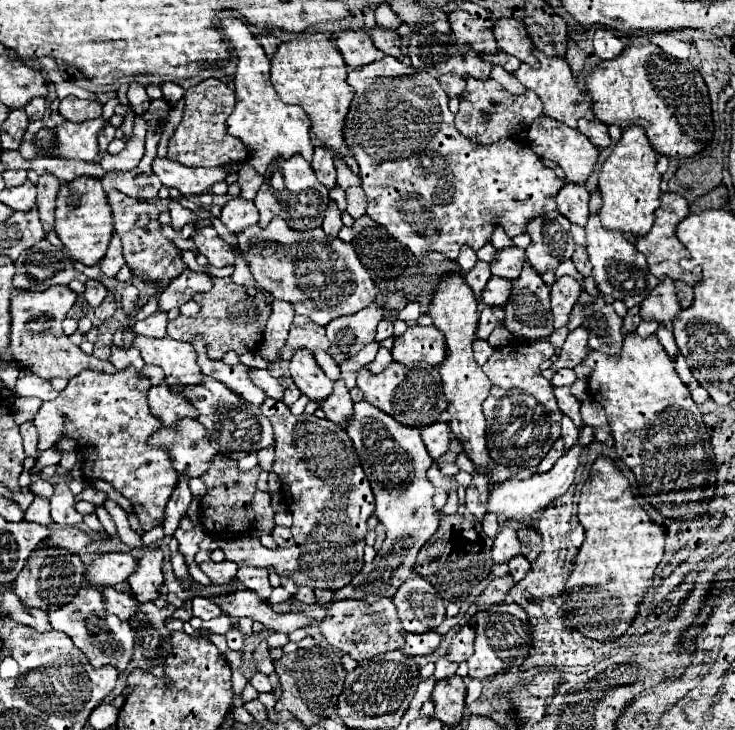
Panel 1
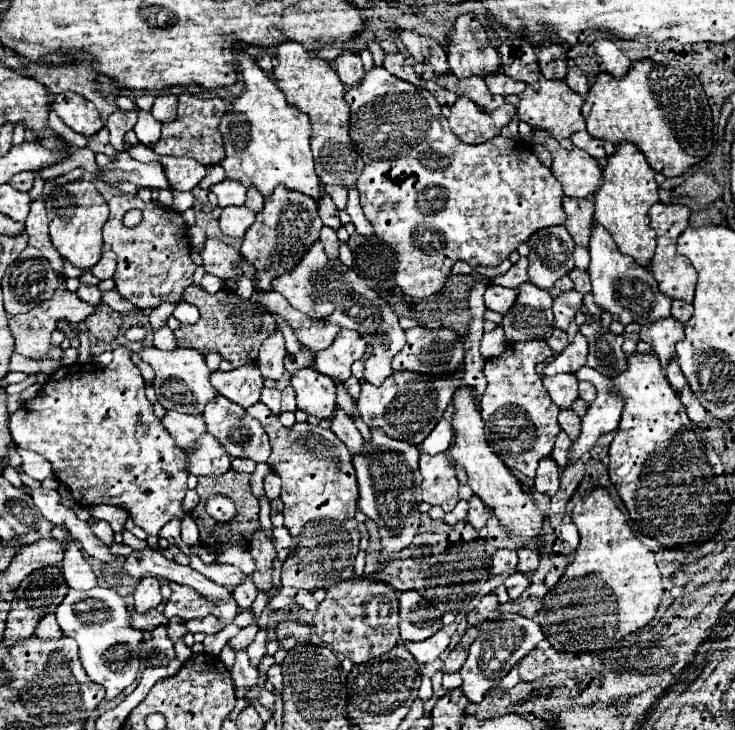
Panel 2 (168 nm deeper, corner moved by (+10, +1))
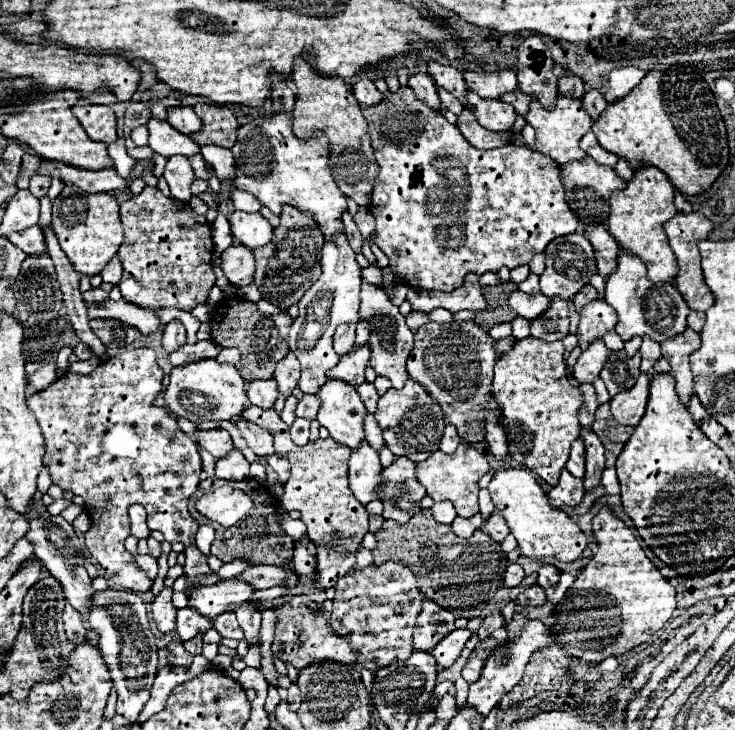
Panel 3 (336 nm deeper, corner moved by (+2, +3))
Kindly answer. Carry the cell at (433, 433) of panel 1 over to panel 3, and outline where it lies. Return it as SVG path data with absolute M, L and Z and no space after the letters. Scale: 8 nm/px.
M446 425L446 431L444 431L444 437L442 437L442 443L440 443L440 451L444 453L454 453L456 447L460 443L460 437L456 433L456 427L452 425Z

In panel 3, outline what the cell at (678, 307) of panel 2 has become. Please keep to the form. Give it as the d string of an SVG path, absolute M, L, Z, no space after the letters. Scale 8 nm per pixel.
M690 311L690 315L688 315L688 327L690 329L700 333L704 323L706 323L706 313L704 311Z

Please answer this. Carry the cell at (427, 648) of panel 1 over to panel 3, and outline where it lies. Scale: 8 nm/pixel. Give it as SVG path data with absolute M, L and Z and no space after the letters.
M456 629L448 637L444 637L444 641L440 641L440 645L436 645L436 649L432 649L432 655L436 657L438 665L440 667L454 665L454 661L460 657L460 653L470 637L472 637L470 629Z

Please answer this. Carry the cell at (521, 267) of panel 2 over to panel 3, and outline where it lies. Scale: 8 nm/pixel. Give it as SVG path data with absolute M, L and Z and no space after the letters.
M530 273L528 279L522 281L522 283L518 285L518 289L524 291L524 293L532 293L532 295L534 295L534 293L540 293L540 287L538 287L538 275Z

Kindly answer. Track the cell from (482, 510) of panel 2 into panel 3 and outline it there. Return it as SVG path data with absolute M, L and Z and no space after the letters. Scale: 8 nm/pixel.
M492 513L492 517L488 521L484 521L484 531L498 543L502 543L510 533L510 529L500 513Z

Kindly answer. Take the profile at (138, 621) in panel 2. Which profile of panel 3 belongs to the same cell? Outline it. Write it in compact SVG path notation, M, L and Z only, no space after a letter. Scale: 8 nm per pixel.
M180 609L176 617L176 631L182 637L182 641L188 641L196 635L204 635L208 629L214 627L214 621L204 617L202 613L196 613L194 609Z

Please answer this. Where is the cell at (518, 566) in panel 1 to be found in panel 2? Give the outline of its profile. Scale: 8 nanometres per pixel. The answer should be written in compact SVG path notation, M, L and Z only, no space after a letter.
M516 571L516 573L510 573L510 577L506 577L504 585L506 585L506 589L508 589L510 599L516 599L516 597L520 597L522 591L530 585L530 581L528 581L528 577L526 577L524 573Z

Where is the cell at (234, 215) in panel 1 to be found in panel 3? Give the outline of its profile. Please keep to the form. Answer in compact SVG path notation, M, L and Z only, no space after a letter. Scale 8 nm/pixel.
M234 211L228 221L232 225L232 235L236 237L236 241L246 245L248 249L264 247L272 239L272 227L260 213Z

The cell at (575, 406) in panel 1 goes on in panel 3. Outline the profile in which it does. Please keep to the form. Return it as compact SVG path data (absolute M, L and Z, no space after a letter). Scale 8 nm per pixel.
M582 429L582 441L586 445L586 477L584 477L584 489L592 491L600 485L602 471L606 469L606 457L604 447L594 431Z

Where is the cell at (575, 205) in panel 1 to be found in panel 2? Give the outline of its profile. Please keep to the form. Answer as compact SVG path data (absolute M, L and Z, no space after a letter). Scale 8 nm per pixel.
M564 197L562 207L564 207L564 213L566 213L564 227L568 229L568 233L574 237L574 241L578 245L586 247L590 227L592 227L592 221L594 221L594 203L590 199Z

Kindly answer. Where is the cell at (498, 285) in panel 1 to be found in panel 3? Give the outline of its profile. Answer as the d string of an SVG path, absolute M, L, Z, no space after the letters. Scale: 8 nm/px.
M514 291L510 295L508 303L520 317L526 317L526 319L540 317L544 313L544 309L548 309L548 305L550 305L548 297L544 297L542 293L526 295L526 293L520 293L520 291Z

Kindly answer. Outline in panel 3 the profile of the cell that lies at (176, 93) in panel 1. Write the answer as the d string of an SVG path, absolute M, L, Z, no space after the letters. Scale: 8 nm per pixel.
M192 107L168 109L168 123L184 135L192 135L192 133L198 133L202 129L202 121L198 119L198 115L194 113Z

